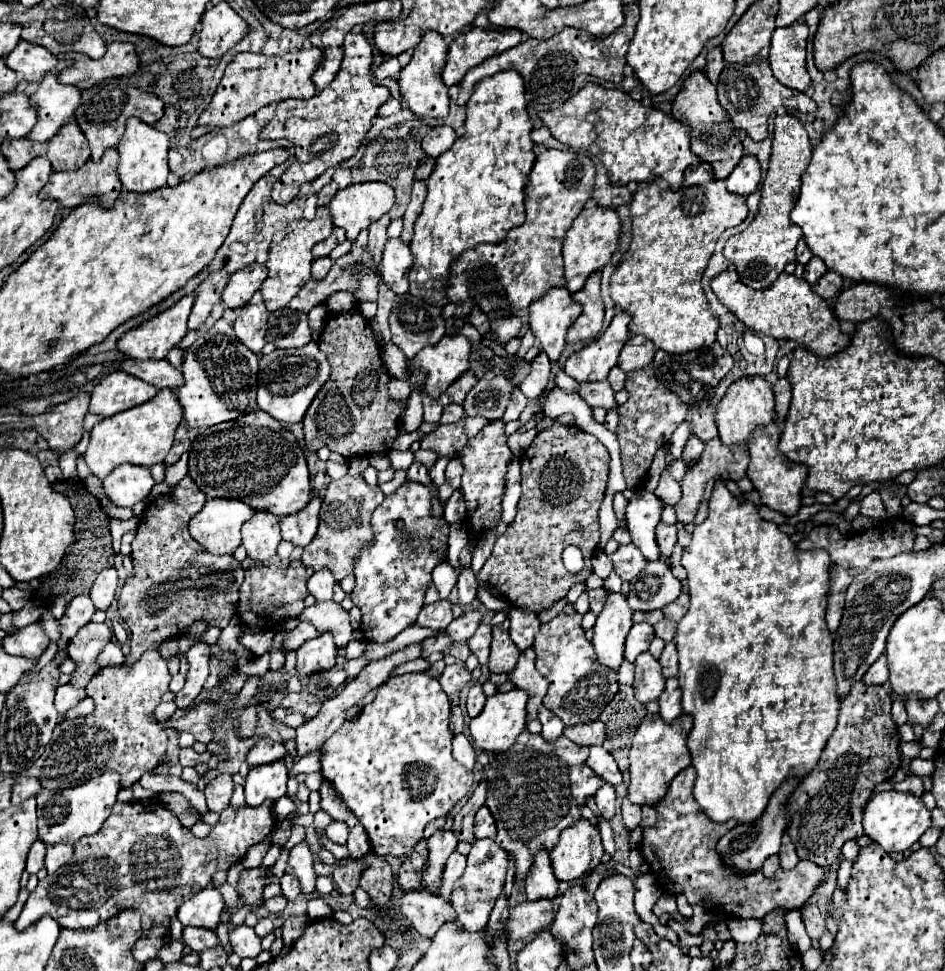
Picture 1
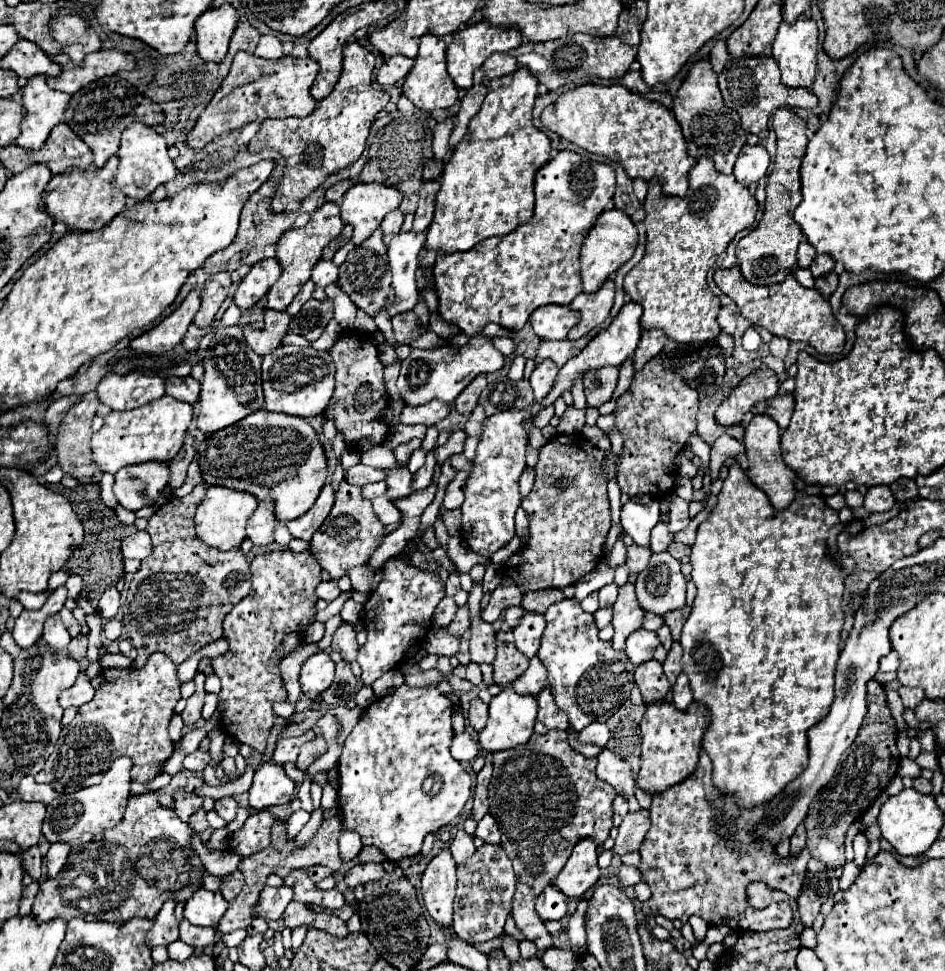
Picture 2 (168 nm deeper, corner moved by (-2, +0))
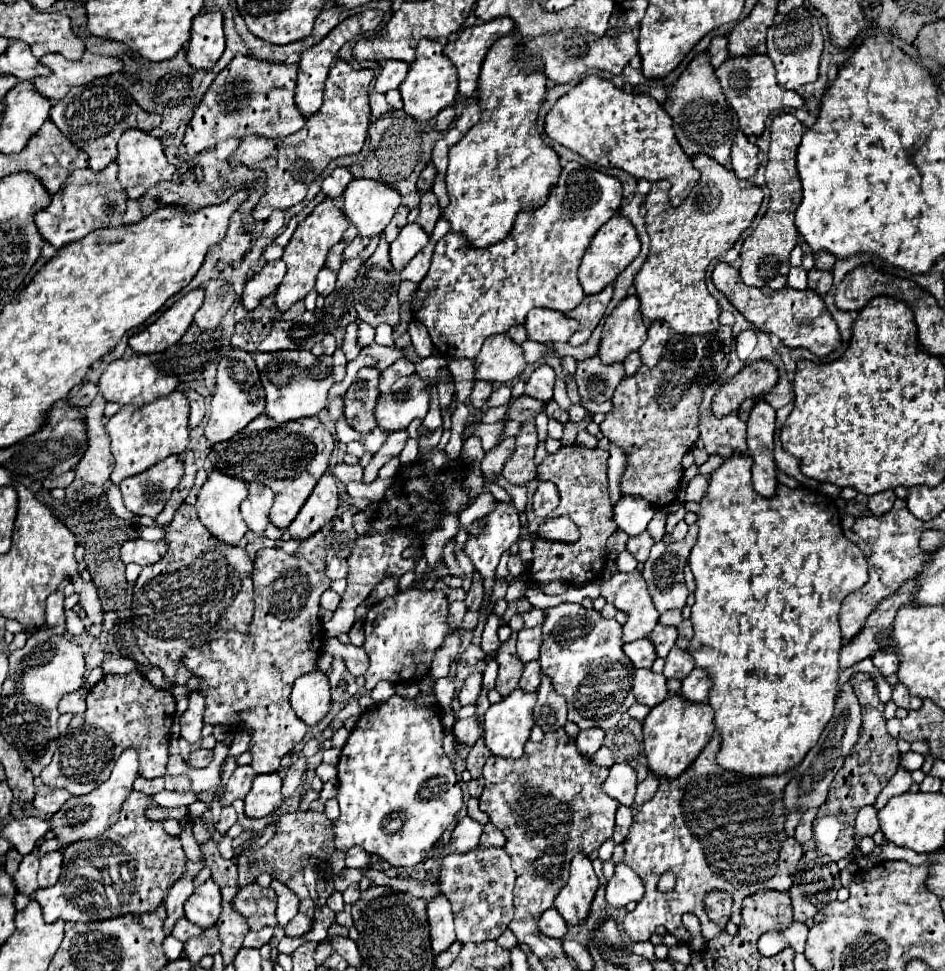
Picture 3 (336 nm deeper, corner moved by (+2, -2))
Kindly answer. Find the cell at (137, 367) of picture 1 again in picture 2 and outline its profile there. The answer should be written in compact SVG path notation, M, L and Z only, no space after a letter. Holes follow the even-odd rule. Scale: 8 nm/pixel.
M192 376L168 378L166 380L166 394L180 398L182 402L194 404L194 402L198 402L198 396L200 396L200 384Z

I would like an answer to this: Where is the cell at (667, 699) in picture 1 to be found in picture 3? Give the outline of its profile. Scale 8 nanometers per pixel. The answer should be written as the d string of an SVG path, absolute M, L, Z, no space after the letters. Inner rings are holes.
M694 668L694 670L682 680L680 694L682 694L688 702L706 702L708 690L710 690L710 680L708 680L706 670Z

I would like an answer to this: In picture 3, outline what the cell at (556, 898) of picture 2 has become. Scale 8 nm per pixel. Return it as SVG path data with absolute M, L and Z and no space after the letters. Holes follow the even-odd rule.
M548 908L540 916L538 926L540 926L540 932L550 938L562 938L566 934L566 920L560 916L560 912L556 908Z

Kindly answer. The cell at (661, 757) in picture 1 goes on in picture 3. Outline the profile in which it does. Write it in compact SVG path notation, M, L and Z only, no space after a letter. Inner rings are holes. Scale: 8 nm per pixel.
M680 694L668 696L664 702L654 706L644 720L644 752L650 772L662 780L676 780L698 756L698 750L710 742L714 734L714 712L708 704L686 702Z

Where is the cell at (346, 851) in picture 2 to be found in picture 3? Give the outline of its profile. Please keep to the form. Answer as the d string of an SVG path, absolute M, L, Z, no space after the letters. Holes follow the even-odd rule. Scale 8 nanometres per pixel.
M352 846L346 852L346 866L348 868L366 868L370 864L370 854L362 850L362 846Z

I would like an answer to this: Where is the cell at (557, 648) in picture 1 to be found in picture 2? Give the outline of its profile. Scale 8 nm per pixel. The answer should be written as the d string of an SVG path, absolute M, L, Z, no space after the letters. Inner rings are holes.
M576 598L552 604L546 610L546 632L538 658L548 670L552 696L560 710L568 712L574 730L582 730L592 722L606 722L628 698L634 686L634 664L626 652L614 652L610 642L598 638L594 614L584 612Z

